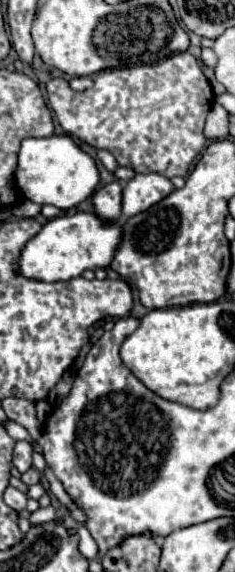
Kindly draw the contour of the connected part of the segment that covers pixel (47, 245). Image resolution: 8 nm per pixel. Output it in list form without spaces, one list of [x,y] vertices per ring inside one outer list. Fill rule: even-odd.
[[[78,212],[74,216],[52,218],[52,222],[44,224],[42,230],[26,242],[22,258],[18,258],[18,276],[42,280],[42,282],[58,282],[80,276],[84,270],[106,268],[116,252],[120,242],[120,224],[106,224],[96,214]]]

